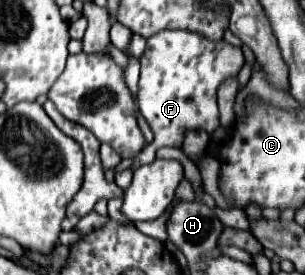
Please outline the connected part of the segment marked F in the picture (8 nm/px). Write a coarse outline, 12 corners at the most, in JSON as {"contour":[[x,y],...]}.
{"contour":[[172,29],[146,41],[138,107],[154,140],[134,171],[184,133],[220,126],[218,87],[240,47]]}

